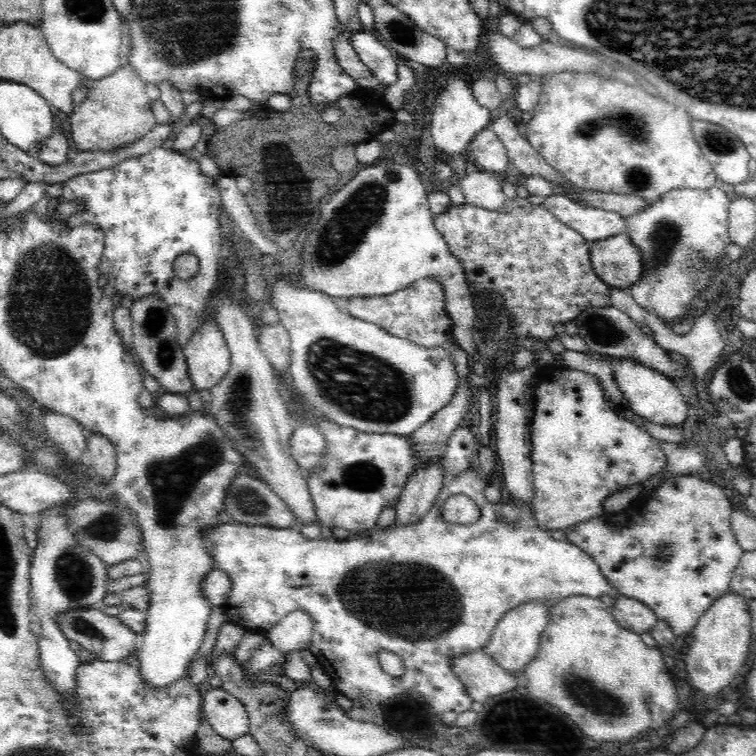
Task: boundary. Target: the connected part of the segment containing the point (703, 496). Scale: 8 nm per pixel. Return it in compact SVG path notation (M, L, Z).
M696 473L678 475L673 481L662 482L662 484L649 497L637 499L629 508L615 514L609 514L604 511L600 516L591 518L587 521L572 525L565 529L565 539L572 544L575 544L580 550L589 554L594 562L598 565L600 572L605 576L605 579L610 583L610 587L614 587L617 595L623 595L630 599L640 601L648 608L652 608L652 612L656 613L658 621L664 621L674 632L675 639L684 638L686 635L691 635L696 627L698 620L706 613L708 607L712 606L720 596L724 596L728 592L732 575L736 567L739 565L740 558L744 554L744 550L738 544L731 527L731 514L733 507L732 501L724 493L724 489L712 483L709 476Z

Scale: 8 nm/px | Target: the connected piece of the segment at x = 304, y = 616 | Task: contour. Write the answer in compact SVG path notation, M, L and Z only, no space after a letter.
M294 610L265 634L272 647L284 655L306 650L313 635L313 621L304 610Z

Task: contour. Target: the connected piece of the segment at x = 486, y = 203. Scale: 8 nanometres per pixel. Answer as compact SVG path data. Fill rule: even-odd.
M470 172L462 178L460 187L466 203L493 211L506 202L502 185L493 173Z

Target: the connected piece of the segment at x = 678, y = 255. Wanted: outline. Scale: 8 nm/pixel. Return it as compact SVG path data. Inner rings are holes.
M716 185L708 189L681 189L663 194L654 204L634 212L634 216L625 221L624 232L641 251L644 265L640 280L629 287L630 294L644 310L656 314L664 324L668 323L672 327L690 313L702 314L709 302L704 299L704 294L712 286L718 272L732 262L727 254L727 244L732 242L728 234L730 203L726 193Z

